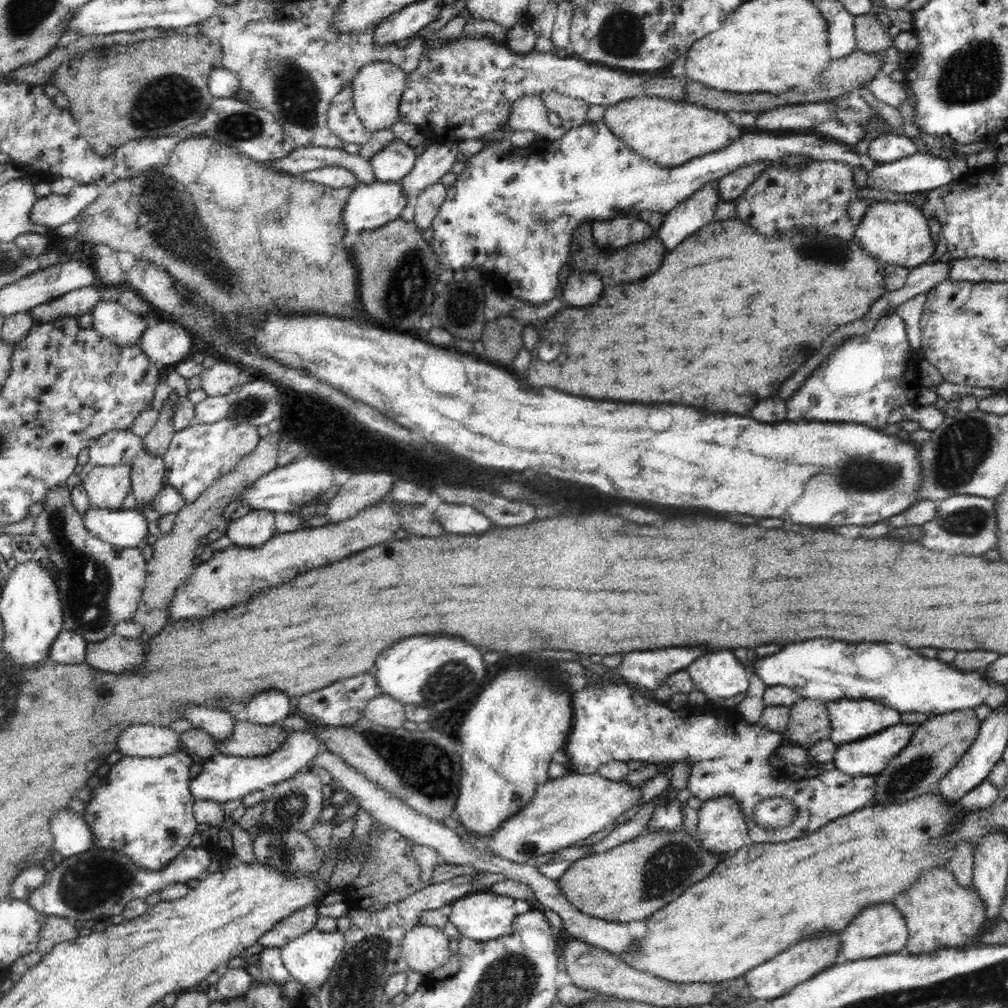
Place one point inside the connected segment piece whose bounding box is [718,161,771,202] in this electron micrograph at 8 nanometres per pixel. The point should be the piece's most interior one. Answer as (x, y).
(732, 186)

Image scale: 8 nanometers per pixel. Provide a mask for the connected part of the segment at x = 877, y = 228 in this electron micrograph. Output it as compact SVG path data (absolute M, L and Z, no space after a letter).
M874 202L863 214L856 229L862 248L884 264L916 268L930 262L936 243L928 227L928 220L917 206L906 202Z

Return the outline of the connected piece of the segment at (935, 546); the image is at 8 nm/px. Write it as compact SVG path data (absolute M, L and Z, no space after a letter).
M952 495L936 501L936 514L932 520L920 526L920 544L930 550L980 556L996 544L996 526L994 526L994 499L981 496Z

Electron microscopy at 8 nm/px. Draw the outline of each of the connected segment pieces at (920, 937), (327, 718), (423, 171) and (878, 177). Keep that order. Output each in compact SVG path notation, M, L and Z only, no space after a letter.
M948 866L922 871L914 886L902 892L894 904L907 923L909 935L905 952L910 954L930 953L936 948L968 948L976 943L980 928L986 926L984 901L973 887L960 886Z
M373 671L346 678L341 682L334 682L330 686L304 694L298 702L298 710L304 717L316 720L322 726L352 726L364 718L363 713L368 702L378 695L377 686L379 685Z
M432 143L416 158L412 172L406 178L400 179L402 195L407 204L414 204L421 191L437 184L450 172L453 164L458 161L458 143Z
M918 150L913 156L878 165L868 175L866 188L898 194L924 193L953 182L949 161Z

